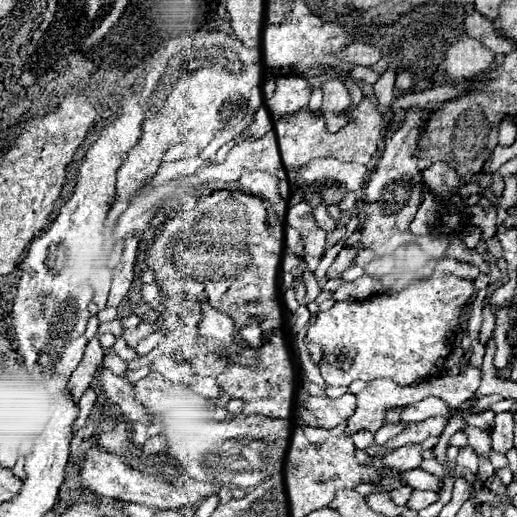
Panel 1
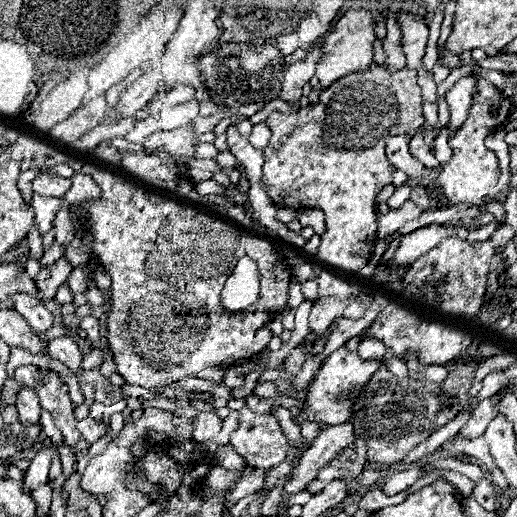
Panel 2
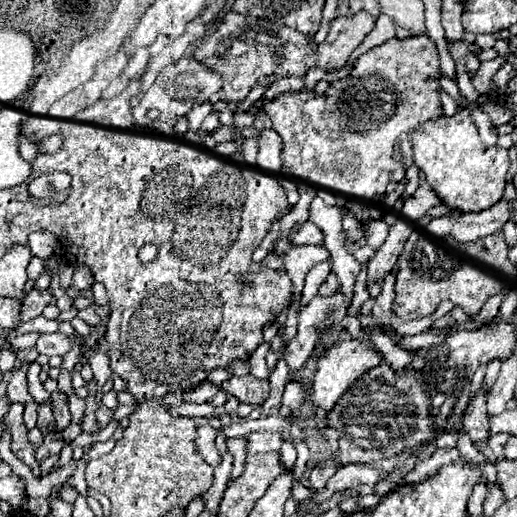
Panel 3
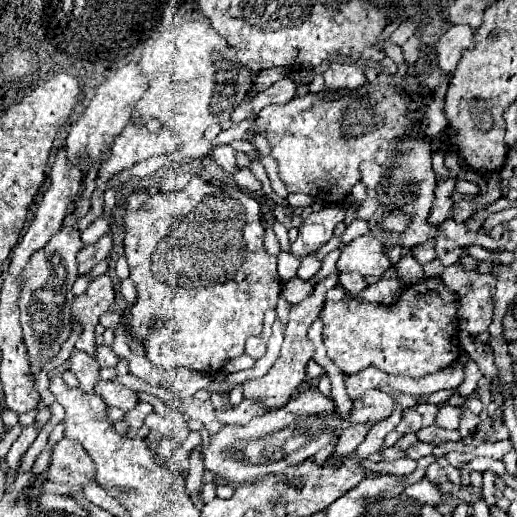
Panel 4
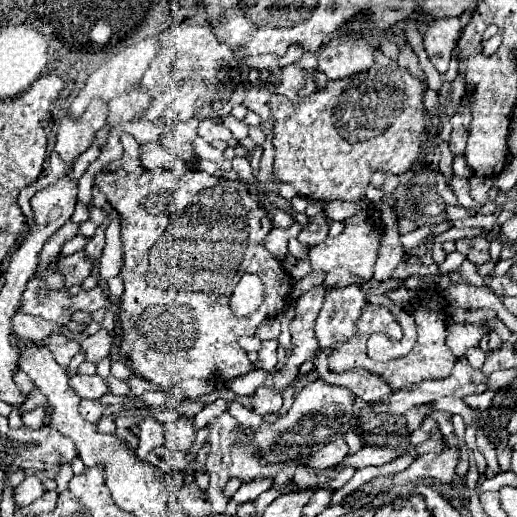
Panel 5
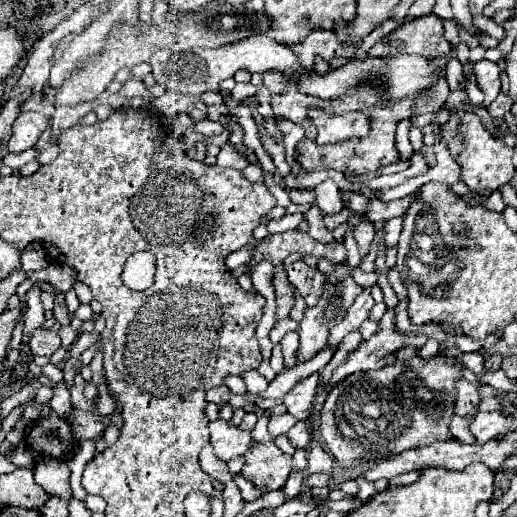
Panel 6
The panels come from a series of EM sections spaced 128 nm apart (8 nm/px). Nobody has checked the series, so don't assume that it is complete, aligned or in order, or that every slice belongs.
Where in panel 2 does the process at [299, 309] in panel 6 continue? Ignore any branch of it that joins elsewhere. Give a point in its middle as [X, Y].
[335, 159]

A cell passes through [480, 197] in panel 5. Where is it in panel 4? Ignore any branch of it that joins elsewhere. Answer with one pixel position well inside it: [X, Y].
[512, 213]

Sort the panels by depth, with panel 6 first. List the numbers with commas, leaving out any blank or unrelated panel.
6, 3, 2, 5, 4, 1

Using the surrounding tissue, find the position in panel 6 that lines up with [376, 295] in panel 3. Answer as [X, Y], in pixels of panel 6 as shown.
[370, 310]

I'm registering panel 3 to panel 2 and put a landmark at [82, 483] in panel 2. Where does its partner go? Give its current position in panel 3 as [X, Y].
[73, 490]

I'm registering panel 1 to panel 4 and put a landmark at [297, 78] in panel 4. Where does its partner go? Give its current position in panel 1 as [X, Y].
[286, 79]

